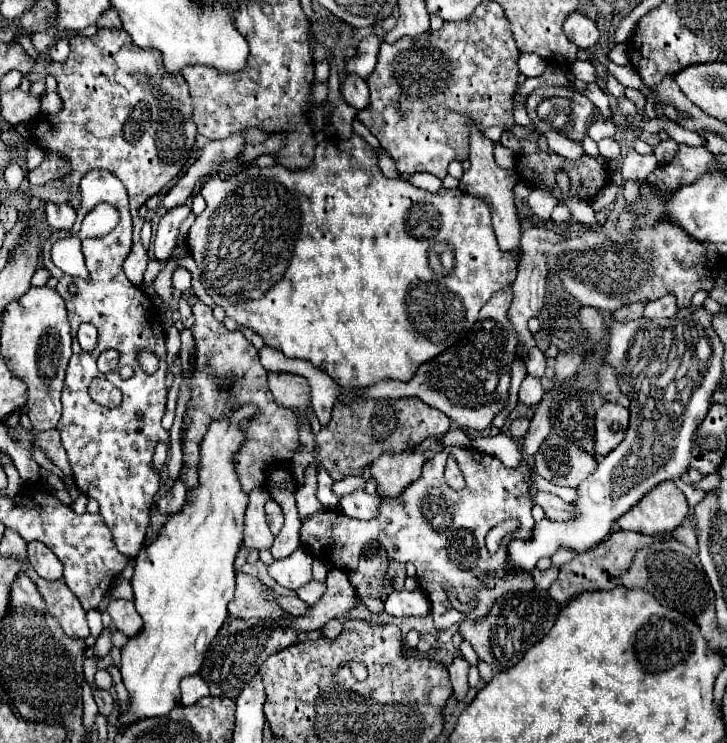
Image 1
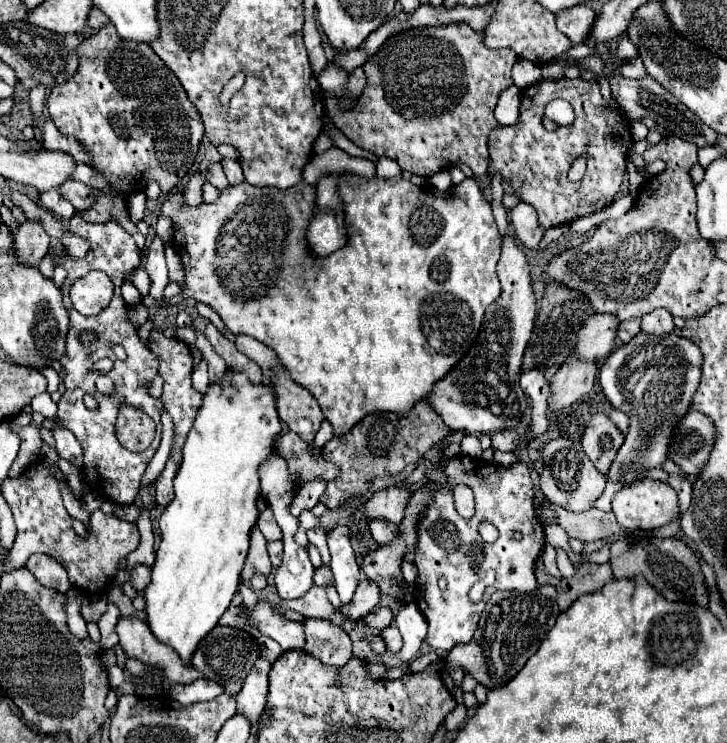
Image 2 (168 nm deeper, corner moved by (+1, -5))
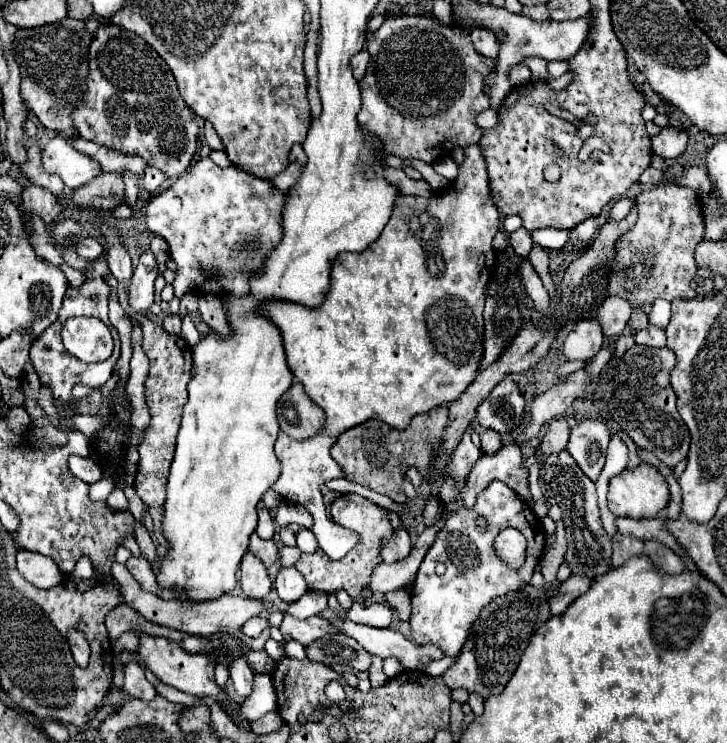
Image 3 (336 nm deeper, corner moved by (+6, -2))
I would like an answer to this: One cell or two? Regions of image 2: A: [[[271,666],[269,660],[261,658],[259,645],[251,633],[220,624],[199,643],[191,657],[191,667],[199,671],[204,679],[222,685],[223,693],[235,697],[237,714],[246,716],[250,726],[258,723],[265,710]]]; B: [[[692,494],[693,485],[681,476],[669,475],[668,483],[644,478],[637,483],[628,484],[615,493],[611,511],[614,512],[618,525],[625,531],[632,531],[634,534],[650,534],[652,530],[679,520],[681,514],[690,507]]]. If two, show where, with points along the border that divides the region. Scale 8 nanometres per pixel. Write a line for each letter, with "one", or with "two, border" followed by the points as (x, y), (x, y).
A: two, border (260, 658), (253, 663), (235, 698)
B: two, border (668, 482), (677, 495), (681, 513)

